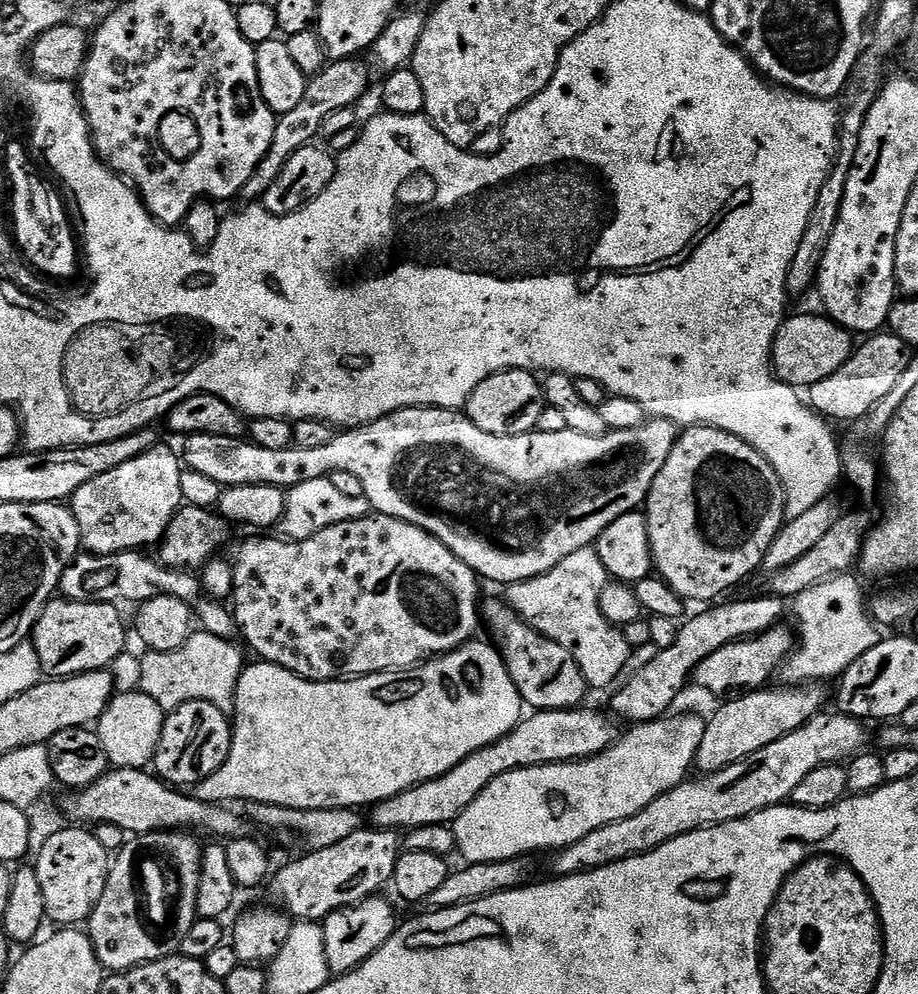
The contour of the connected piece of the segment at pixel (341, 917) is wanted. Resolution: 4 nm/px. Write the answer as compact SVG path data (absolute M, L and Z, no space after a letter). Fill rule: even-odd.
M377 894L357 904L339 908L331 912L322 922L326 938L326 962L333 977L344 976L353 972L370 954L374 954L386 941L396 933L398 919L392 904Z

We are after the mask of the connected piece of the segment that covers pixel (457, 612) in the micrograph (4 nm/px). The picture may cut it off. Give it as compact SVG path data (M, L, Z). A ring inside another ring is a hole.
M369 514L350 522L338 522L338 526L330 526L314 534L314 538L305 540L285 540L275 535L272 537L272 534L261 536L264 537L254 541L252 549L248 552L248 565L245 566L244 572L242 570L236 572L234 593L236 624L240 627L243 643L245 645L248 643L260 655L257 657L261 661L282 666L304 680L351 680L353 676L369 676L375 672L394 672L415 668L425 660L443 656L445 652L452 652L463 644L469 643L475 637L472 635L475 634L476 627L481 627L481 581L474 569L466 566L466 562L459 560L437 536L431 536L429 532L410 522L393 516Z

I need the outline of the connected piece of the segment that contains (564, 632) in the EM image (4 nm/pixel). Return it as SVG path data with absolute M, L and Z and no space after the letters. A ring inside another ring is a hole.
M589 546L574 550L570 558L562 558L562 562L558 562L558 566L546 574L509 584L506 588L507 603L531 628L558 642L558 646L566 646L566 650L574 654L584 680L592 690L611 689L625 675L624 667L627 666L628 659L634 656L634 650L623 631L613 628L602 612L600 599L609 579L602 558L596 553L595 547Z

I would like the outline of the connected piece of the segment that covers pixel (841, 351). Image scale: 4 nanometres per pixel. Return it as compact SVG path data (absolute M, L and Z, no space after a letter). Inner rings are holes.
M789 315L780 325L772 347L772 366L776 378L791 384L797 390L807 390L814 382L822 382L822 378L830 378L830 374L838 371L852 357L854 351L853 333L829 320L827 315L819 315Z

